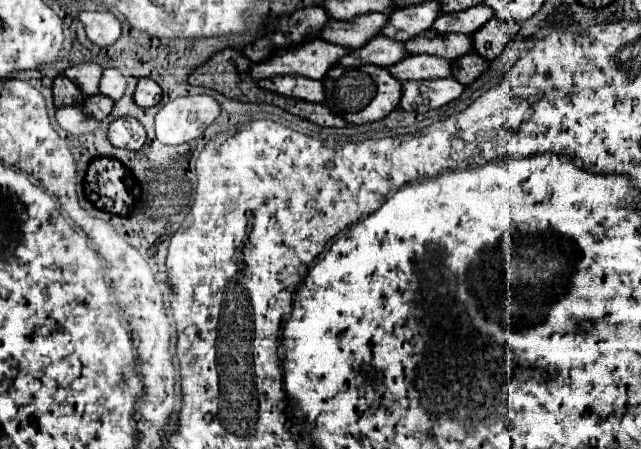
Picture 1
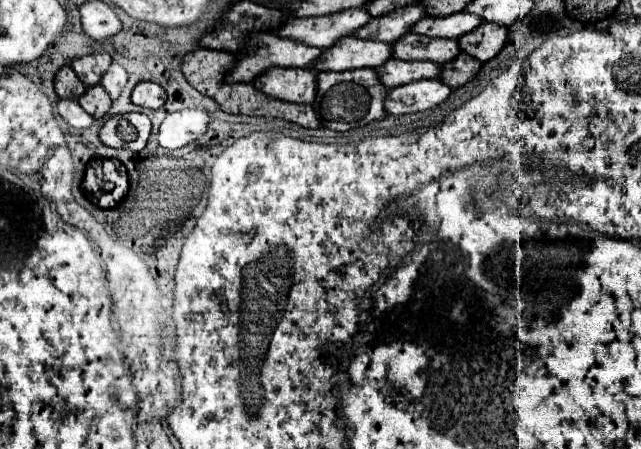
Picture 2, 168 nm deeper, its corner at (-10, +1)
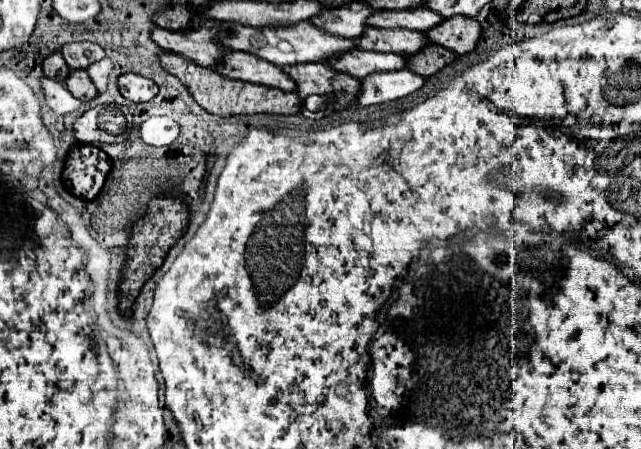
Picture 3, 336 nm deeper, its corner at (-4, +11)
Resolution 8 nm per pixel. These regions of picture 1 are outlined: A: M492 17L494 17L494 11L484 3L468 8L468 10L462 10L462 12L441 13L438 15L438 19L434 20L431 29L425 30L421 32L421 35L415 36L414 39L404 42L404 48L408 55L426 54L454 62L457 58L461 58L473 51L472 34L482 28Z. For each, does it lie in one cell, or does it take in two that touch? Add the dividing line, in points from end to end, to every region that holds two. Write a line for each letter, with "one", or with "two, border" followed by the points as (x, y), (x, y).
A: two, border (430, 29), (441, 33), (466, 33), (470, 37)

